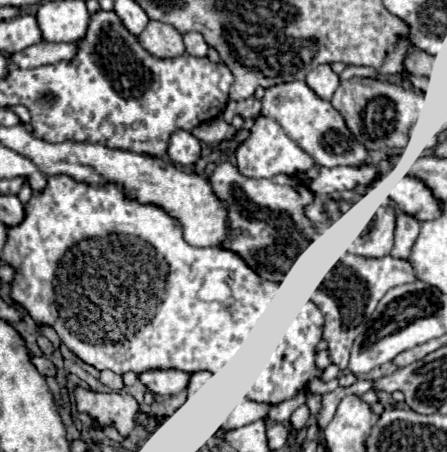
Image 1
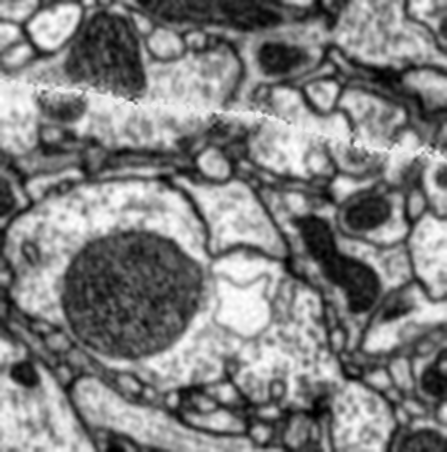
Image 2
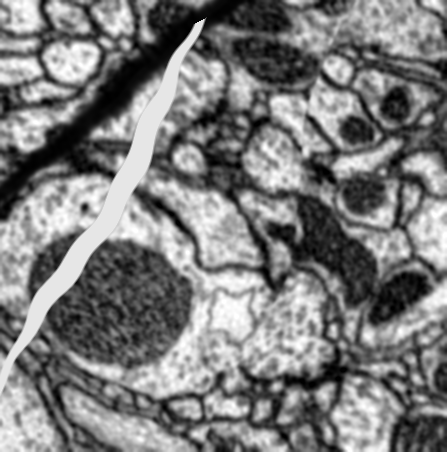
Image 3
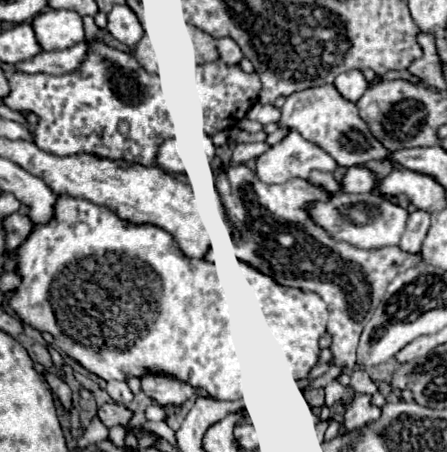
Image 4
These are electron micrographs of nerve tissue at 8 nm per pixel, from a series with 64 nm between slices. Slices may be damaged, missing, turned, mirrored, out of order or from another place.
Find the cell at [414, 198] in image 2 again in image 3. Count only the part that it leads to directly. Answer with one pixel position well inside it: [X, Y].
[411, 191]

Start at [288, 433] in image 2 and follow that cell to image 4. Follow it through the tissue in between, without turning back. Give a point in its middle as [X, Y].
[316, 397]

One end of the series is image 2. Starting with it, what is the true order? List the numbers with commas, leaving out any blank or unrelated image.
2, 3, 1, 4

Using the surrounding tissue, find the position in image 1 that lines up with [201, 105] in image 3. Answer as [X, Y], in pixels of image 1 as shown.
[207, 102]

